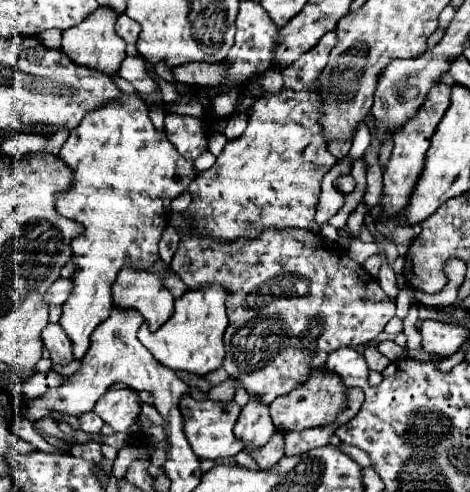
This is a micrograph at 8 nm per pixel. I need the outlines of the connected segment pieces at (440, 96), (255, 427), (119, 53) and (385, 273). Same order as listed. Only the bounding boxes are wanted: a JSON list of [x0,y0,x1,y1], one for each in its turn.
[[381,82,449,218],[235,400,275,446],[63,8,125,74],[379,264,397,298]]

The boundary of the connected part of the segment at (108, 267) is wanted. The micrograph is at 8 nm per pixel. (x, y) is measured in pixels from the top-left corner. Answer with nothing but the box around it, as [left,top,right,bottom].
[57,92,195,360]

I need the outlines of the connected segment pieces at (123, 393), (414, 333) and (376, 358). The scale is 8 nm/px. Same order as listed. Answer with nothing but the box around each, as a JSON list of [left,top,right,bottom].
[[95,390,139,434],[402,304,422,350],[363,344,391,372]]

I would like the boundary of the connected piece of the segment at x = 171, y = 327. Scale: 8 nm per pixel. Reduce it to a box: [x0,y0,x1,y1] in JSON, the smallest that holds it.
[139,284,227,376]

